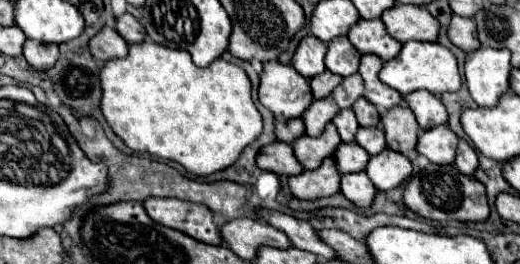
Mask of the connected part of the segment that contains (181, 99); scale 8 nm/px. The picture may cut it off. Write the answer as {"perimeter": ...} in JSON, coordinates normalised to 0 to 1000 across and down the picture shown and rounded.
{"perimeter":[[[294,155],[248,170],[240,223],[213,223],[194,261],[194,420],[210,481],[263,580],[287,580],[317,610],[348,617],[363,655],[406,663],[444,633],[467,564],[483,549],[506,496],[506,451],[487,390],[483,307],[475,277],[433,223],[413,223],[402,254],[383,261],[367,231],[363,193],[321,186]]]}

